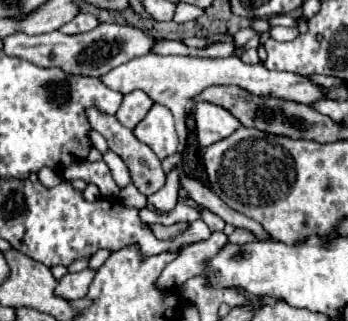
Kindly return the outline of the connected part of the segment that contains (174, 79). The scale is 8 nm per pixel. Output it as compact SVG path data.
M150 53L144 57L132 59L128 63L122 63L120 67L114 67L110 73L102 75L100 81L110 89L120 91L122 95L140 89L154 103L166 105L176 119L176 131L178 131L182 147L186 145L186 125L184 125L186 107L198 93L202 93L202 89L206 89L210 85L238 85L256 95L274 95L280 99L290 99L290 101L308 103L308 105L326 99L326 93L328 93L326 87L312 83L304 75L288 73L288 71L270 71L262 63L246 65L234 55L226 57L226 59L198 59L198 57L180 57L180 55L162 57L162 55Z

